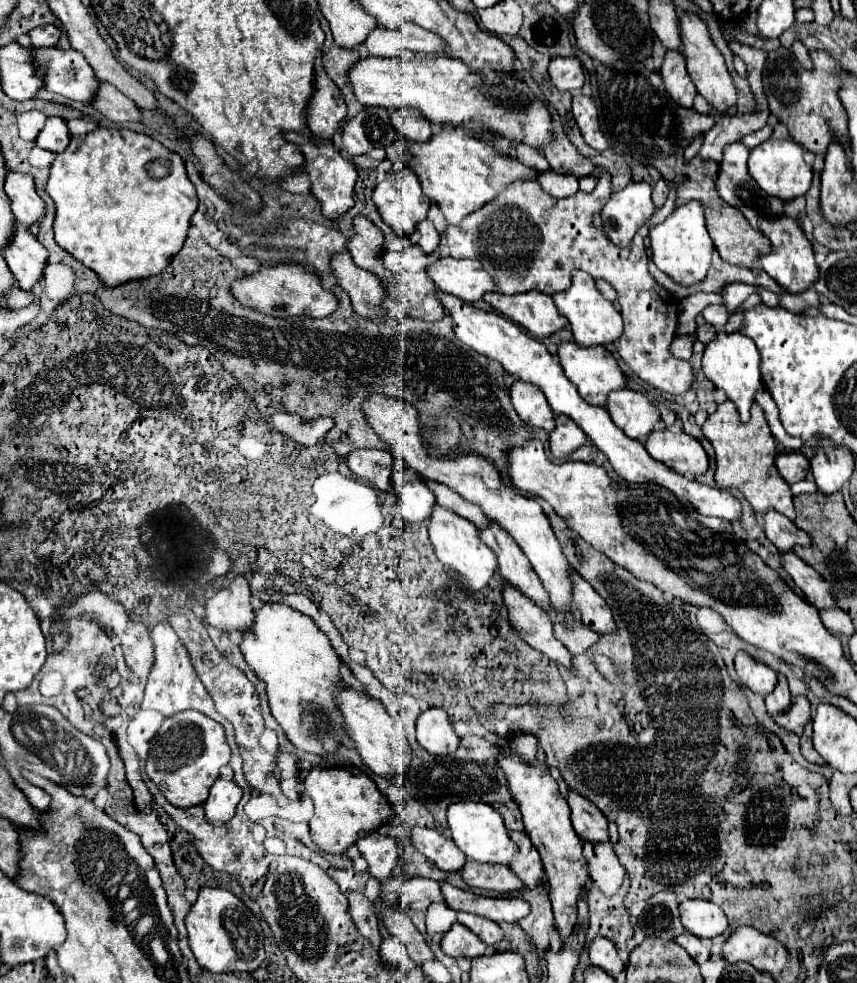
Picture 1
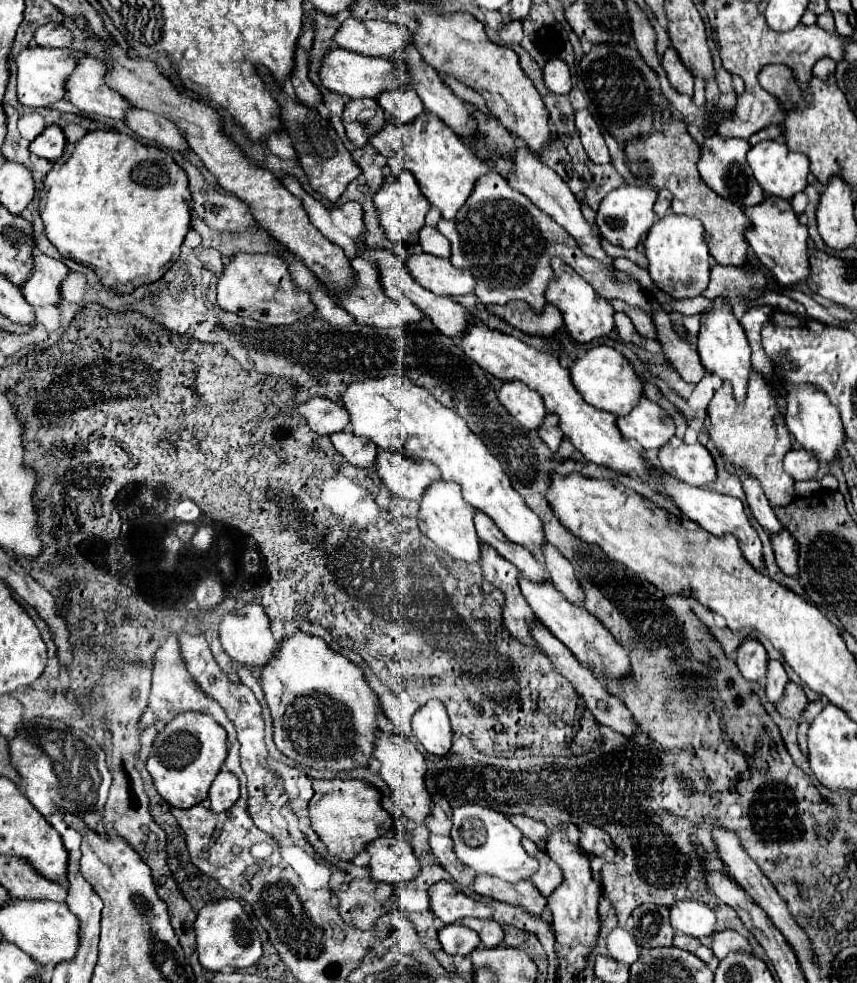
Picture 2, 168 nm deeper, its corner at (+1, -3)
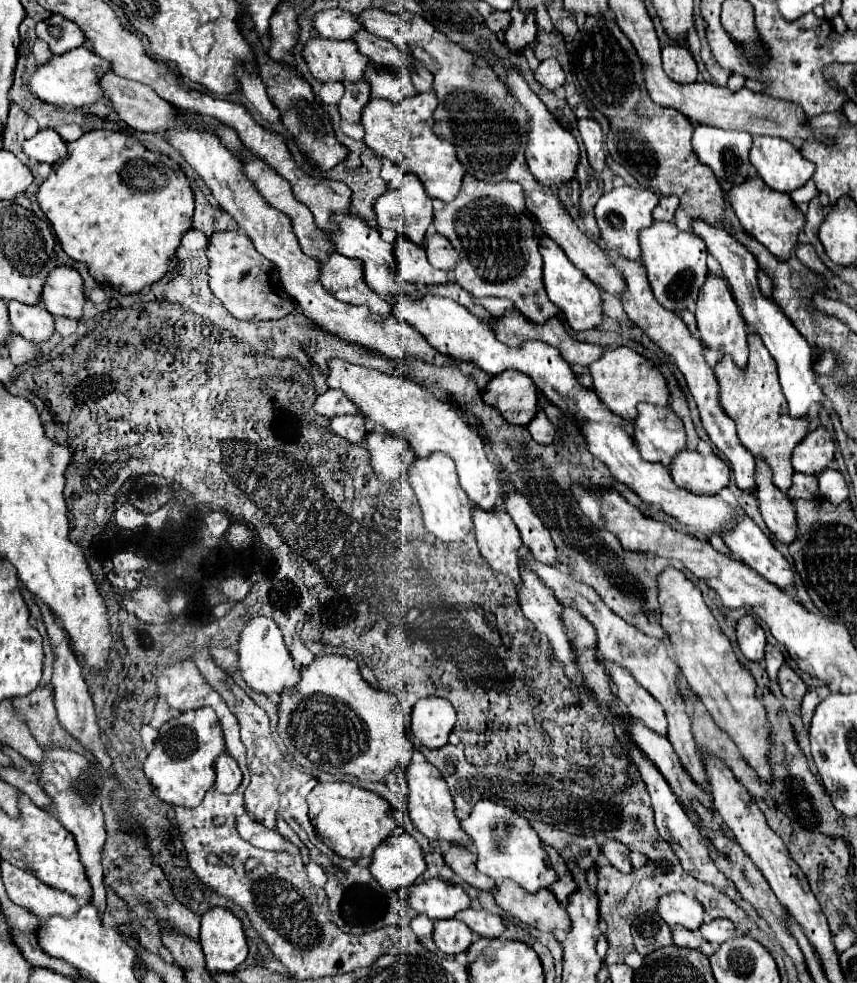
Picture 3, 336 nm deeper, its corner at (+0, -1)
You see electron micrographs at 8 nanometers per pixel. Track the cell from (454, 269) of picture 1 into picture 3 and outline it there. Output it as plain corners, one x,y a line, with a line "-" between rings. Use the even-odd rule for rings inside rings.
406,235
396,237
394,257
396,257
396,271
406,283
434,285
448,281
448,273
434,269
426,259
426,251
420,245
412,243

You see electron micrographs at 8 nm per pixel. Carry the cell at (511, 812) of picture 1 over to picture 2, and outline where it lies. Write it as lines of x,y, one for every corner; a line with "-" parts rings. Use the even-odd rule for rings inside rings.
523,815
509,817
509,821
523,833
523,837
529,837
539,849
545,849
545,839
547,839
549,829
543,823
533,821
531,817
523,817

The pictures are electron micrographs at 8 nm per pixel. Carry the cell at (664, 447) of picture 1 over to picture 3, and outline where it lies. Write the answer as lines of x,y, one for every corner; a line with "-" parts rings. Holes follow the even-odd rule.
682,451
676,455
670,467
676,485
696,493
696,495
716,495
720,489
728,487
730,467
716,455
704,457
694,451

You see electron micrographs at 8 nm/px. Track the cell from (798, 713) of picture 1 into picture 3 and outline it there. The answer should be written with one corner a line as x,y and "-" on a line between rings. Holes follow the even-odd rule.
790,665
780,667
780,671
778,671
778,685
780,685
784,697
788,697
788,699
798,699
800,701
806,695
806,691
808,691
804,681
796,675
796,671

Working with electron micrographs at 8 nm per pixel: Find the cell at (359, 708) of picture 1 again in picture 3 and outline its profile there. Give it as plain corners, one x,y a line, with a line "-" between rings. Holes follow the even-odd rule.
428,761
418,763
418,765
410,763
406,777
408,777
408,787
410,787
410,799
408,799
410,801
410,817
412,817
414,827
424,837
428,837
432,841
446,841
446,843
470,847
472,839
464,833
460,819
454,813
454,799
452,799
450,789
448,789
444,777
440,775
440,771

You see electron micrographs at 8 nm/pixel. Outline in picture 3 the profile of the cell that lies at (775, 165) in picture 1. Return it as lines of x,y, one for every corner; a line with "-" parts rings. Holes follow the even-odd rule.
754,137
750,163
768,187
782,193
802,187
814,173
814,163
804,159
790,141
780,137

